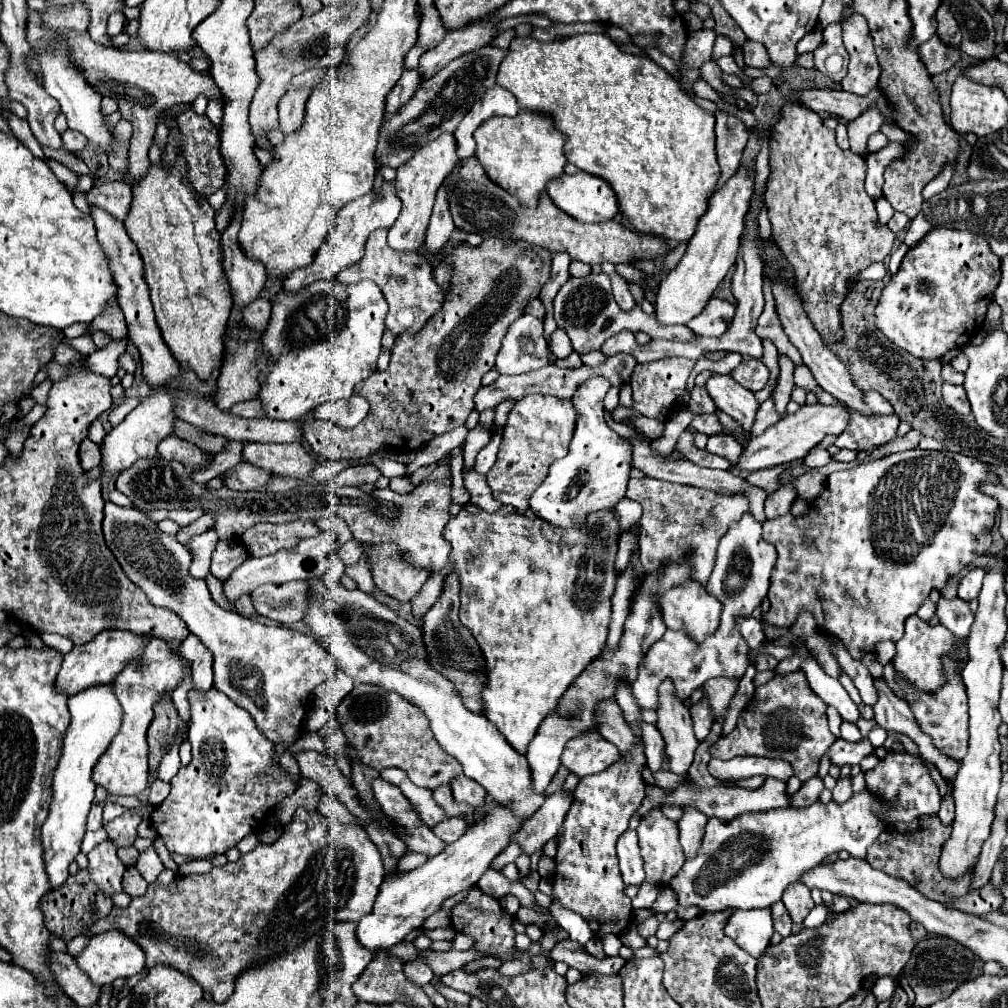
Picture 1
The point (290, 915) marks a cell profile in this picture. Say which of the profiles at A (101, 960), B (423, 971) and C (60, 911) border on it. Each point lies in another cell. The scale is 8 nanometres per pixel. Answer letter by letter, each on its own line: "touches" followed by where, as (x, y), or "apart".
A: touches (129, 938)
B: apart
C: touches (100, 919)

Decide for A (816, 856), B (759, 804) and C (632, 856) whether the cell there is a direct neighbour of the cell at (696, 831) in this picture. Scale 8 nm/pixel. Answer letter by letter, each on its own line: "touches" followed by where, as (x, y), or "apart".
A: touches (701, 840)
B: touches (696, 808)
C: apart

